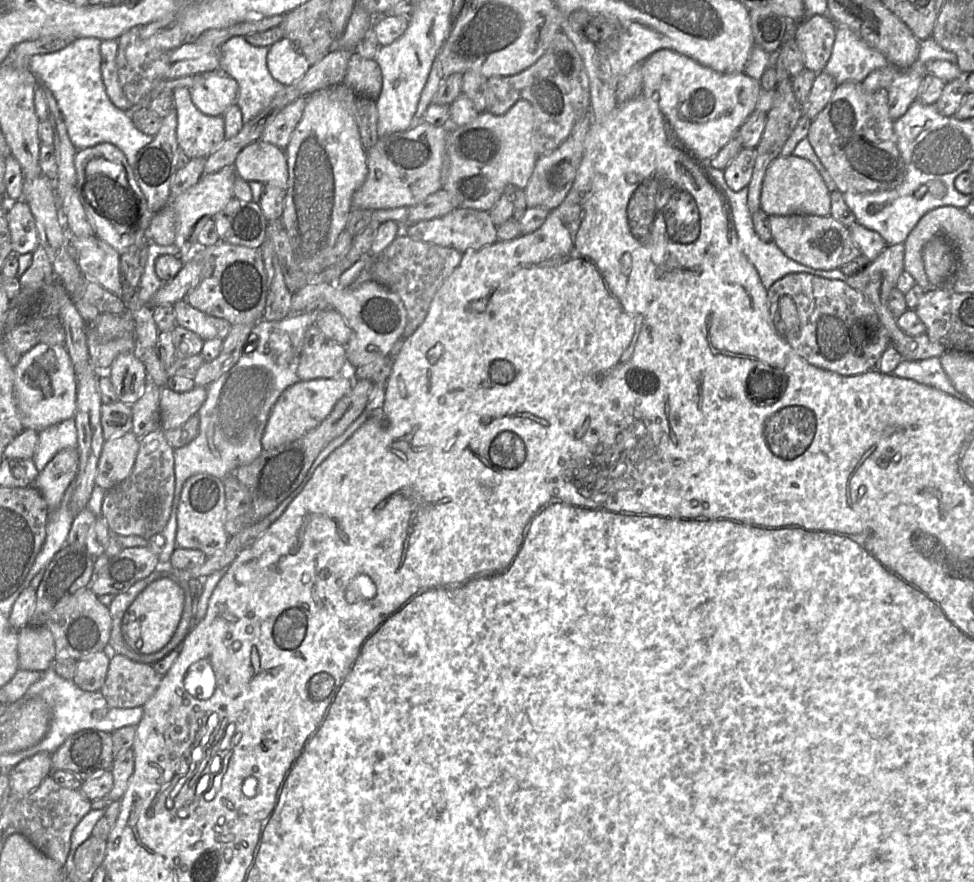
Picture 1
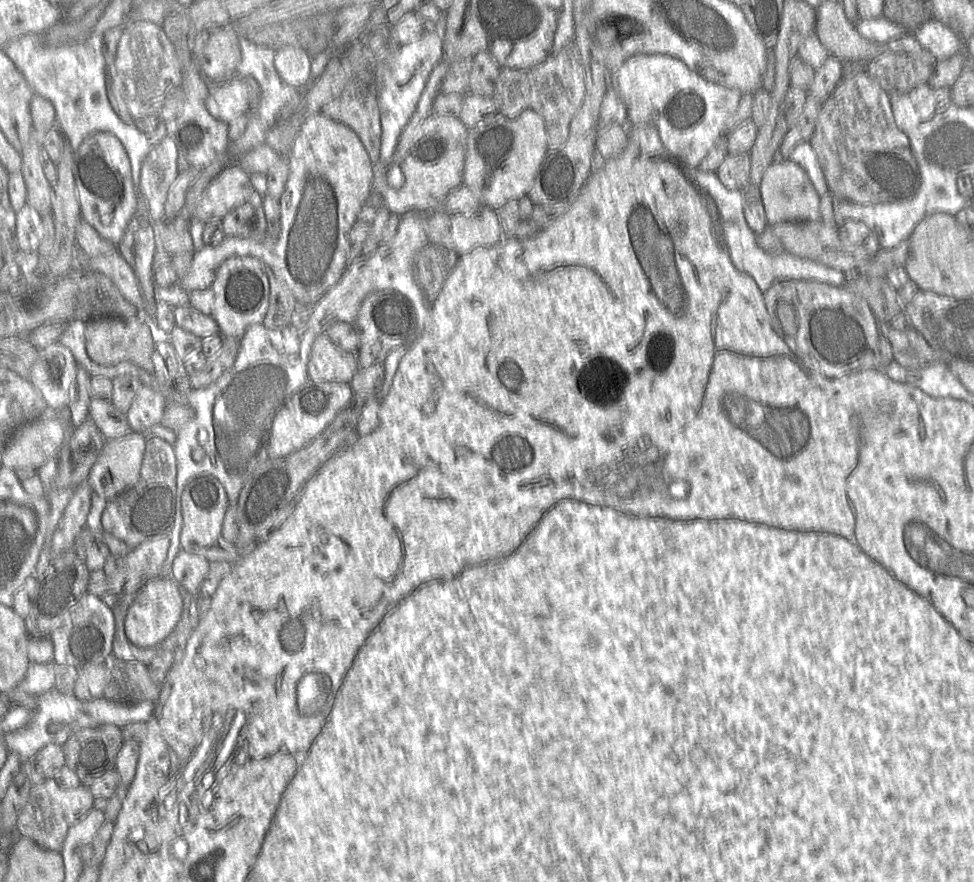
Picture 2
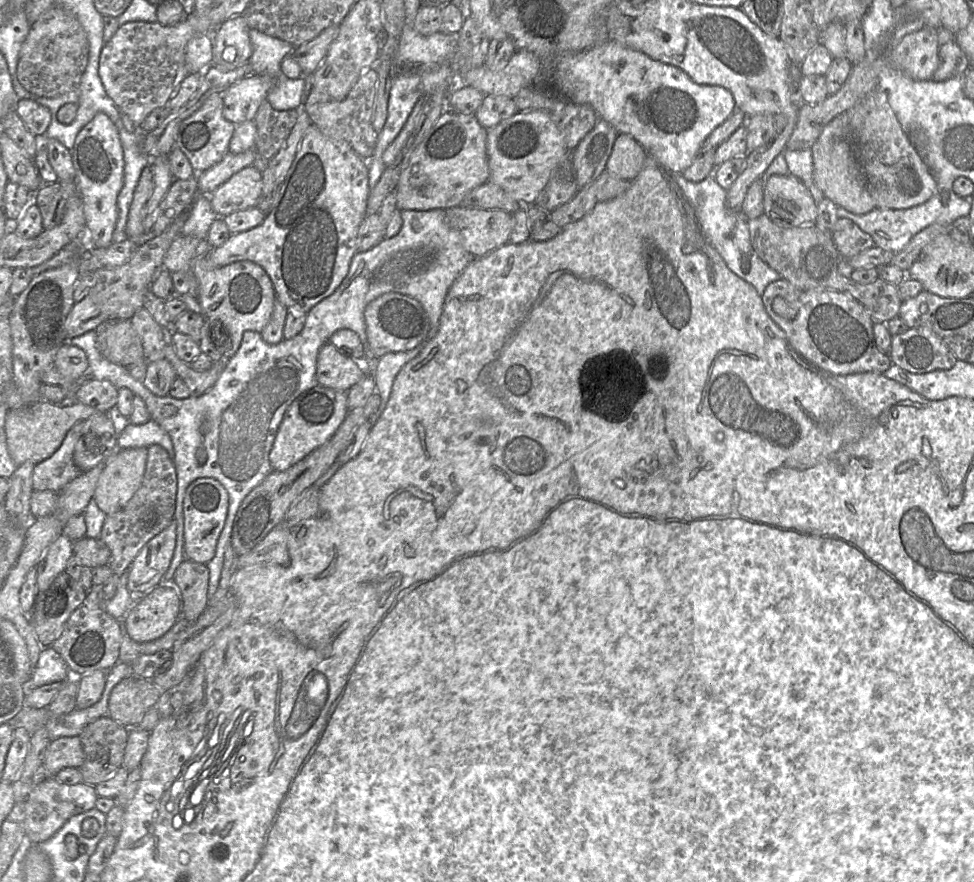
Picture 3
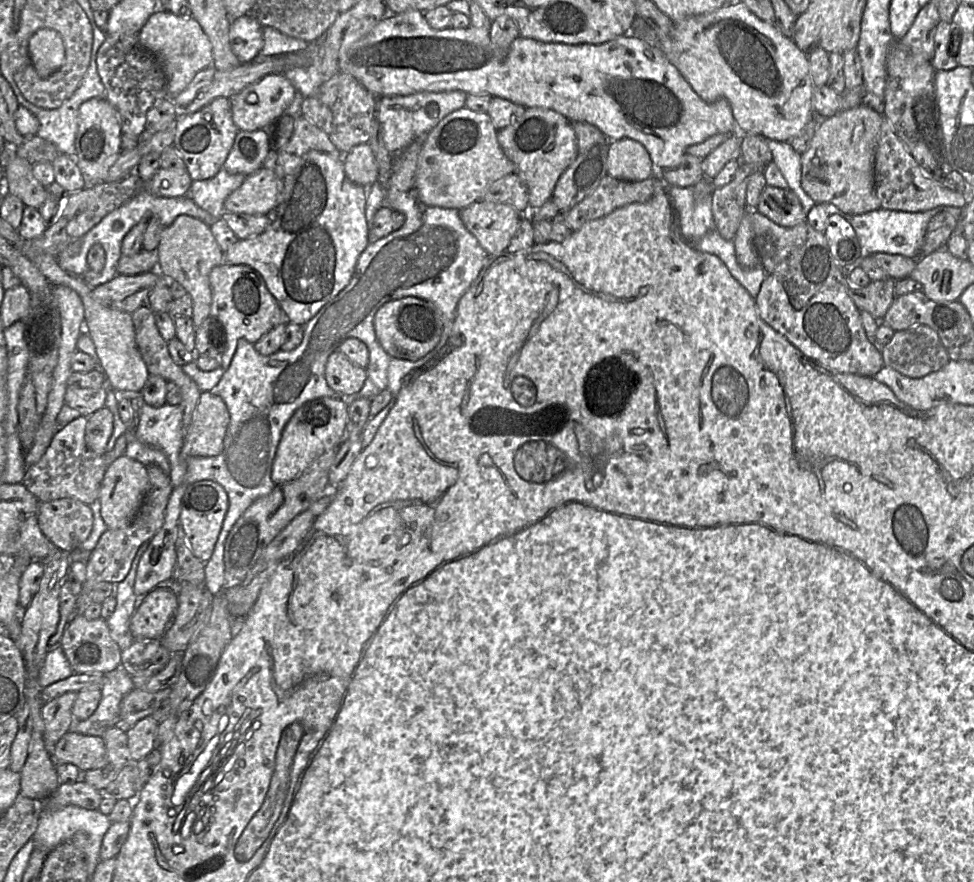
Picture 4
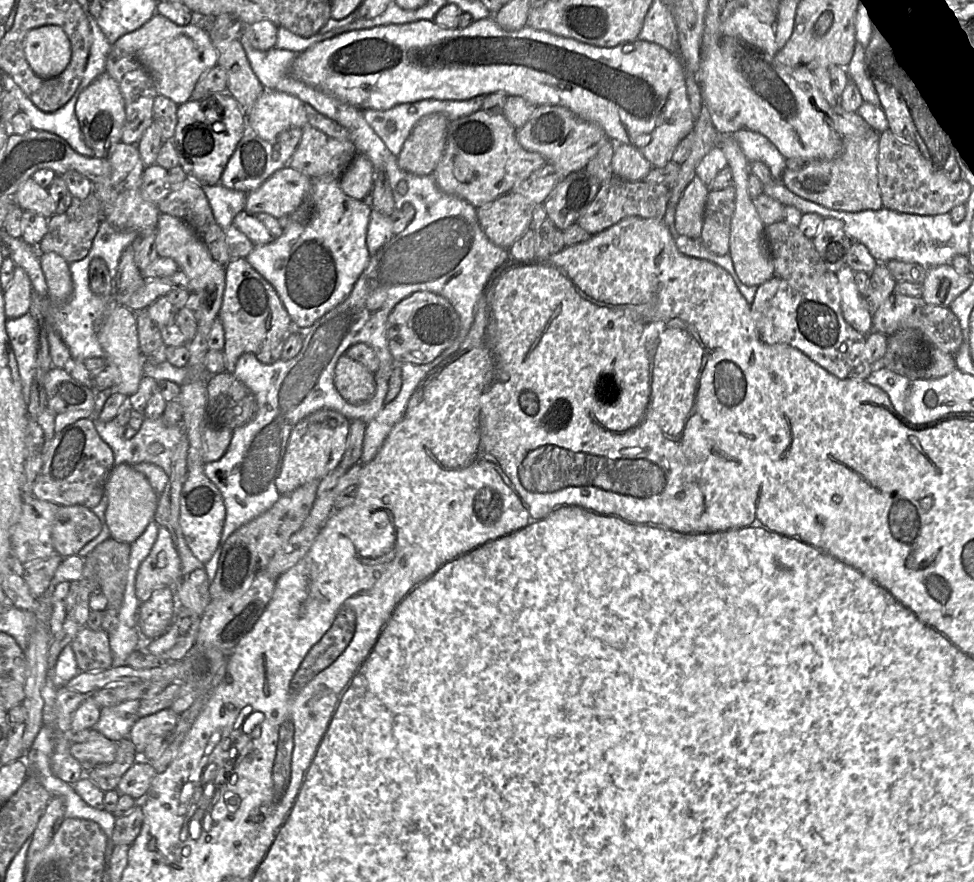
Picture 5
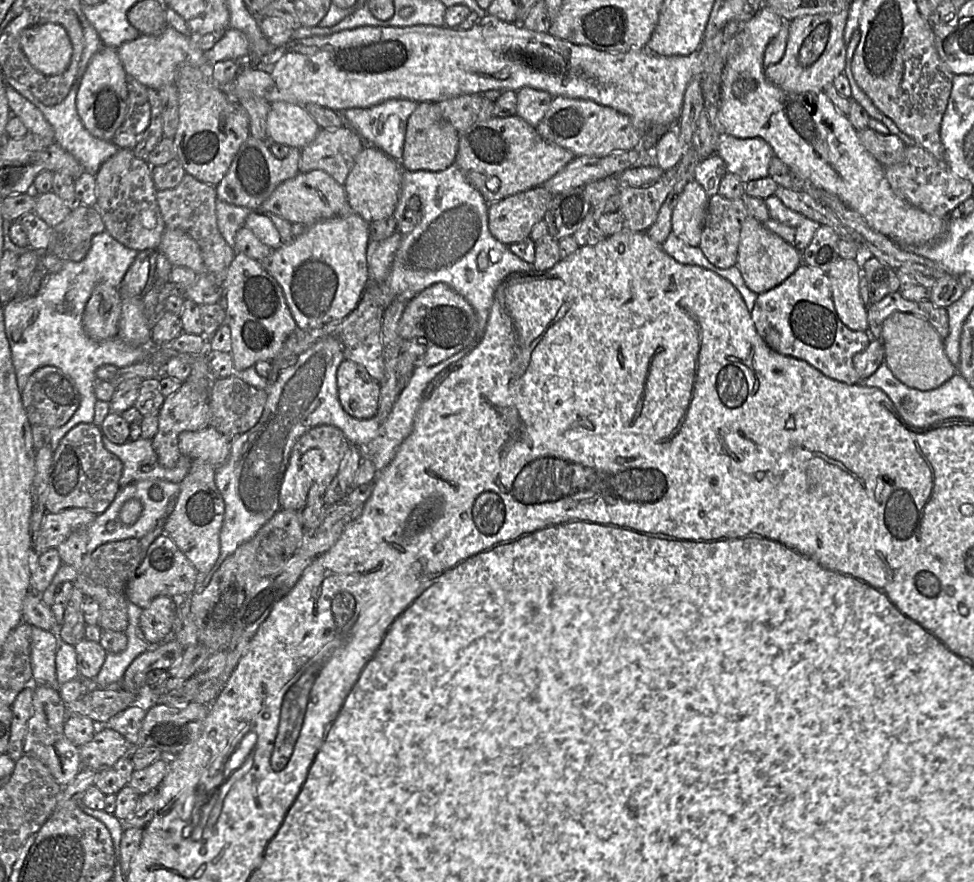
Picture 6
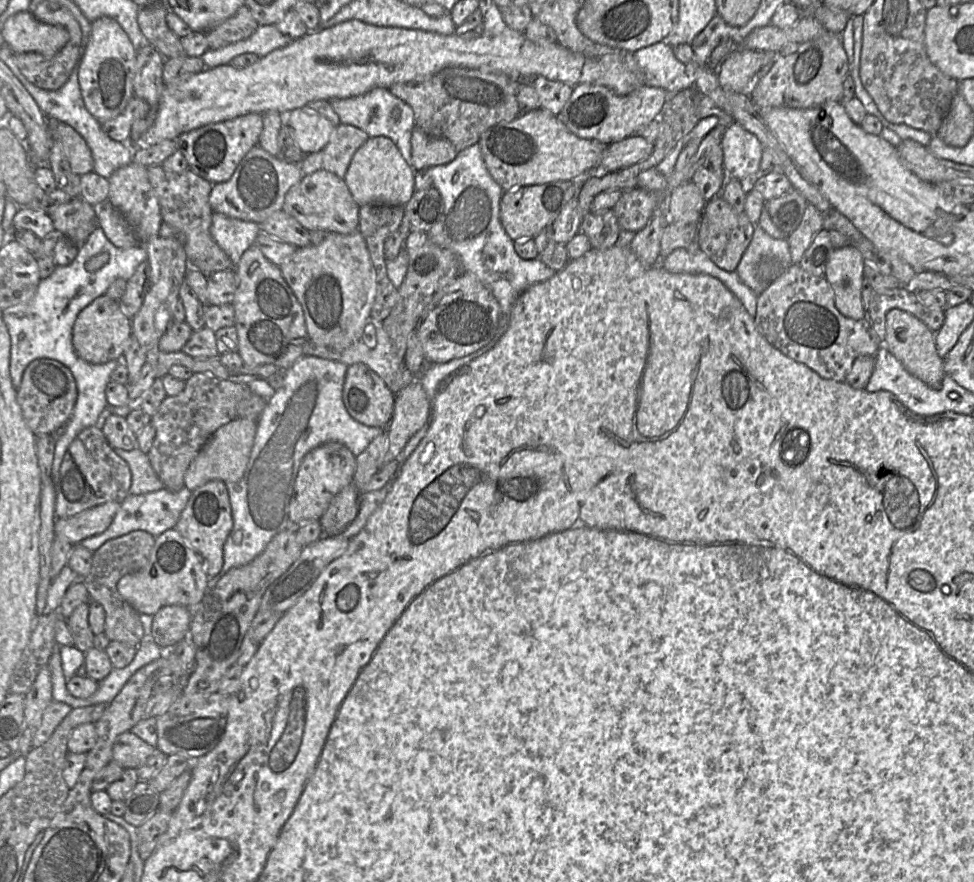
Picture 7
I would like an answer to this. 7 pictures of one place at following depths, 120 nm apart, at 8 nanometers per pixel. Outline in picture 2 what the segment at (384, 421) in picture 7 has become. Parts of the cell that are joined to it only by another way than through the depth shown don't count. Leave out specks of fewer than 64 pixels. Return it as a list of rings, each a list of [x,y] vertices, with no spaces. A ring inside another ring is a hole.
[[[325,333],[315,338],[307,363],[309,381],[349,383],[358,369],[356,352],[343,350]]]

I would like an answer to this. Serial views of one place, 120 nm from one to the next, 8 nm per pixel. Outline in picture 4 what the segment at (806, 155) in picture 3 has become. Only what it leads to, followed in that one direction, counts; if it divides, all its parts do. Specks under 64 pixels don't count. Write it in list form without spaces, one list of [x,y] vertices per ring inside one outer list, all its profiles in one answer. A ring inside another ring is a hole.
[[[767,139],[768,147],[789,188],[798,196],[803,211],[807,215],[816,204],[801,187],[801,154],[798,154],[789,142]]]

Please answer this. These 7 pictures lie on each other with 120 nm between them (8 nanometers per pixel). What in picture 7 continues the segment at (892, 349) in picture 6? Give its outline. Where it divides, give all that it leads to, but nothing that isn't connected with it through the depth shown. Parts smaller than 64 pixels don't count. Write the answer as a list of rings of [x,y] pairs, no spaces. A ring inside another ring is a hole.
[[[892,309],[886,314],[885,346],[903,365],[908,373],[933,389],[941,388],[944,371],[944,359],[936,349],[935,333],[912,314],[900,309]]]

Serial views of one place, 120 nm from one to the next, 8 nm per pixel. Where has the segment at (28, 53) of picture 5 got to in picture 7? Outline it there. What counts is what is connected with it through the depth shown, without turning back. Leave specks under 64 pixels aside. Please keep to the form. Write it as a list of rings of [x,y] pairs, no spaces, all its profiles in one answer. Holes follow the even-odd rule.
[[[29,10],[11,15],[5,21],[1,35],[13,53],[36,52],[46,57],[58,53],[70,38],[66,28],[43,23]]]

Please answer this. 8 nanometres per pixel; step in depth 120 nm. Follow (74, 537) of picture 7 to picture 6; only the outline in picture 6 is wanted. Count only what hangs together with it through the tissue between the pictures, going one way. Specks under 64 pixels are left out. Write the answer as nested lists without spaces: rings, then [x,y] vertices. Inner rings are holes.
[[[69,508],[43,517],[40,529],[32,533],[32,550],[41,555],[63,542],[73,531],[86,528],[96,518],[96,514],[85,508]]]

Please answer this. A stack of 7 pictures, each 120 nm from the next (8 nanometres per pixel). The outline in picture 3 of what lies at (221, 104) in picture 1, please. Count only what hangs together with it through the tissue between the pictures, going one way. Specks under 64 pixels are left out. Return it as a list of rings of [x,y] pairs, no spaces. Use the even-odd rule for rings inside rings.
[[[253,75],[231,85],[222,95],[223,116],[235,125],[253,121],[272,87],[265,75]]]

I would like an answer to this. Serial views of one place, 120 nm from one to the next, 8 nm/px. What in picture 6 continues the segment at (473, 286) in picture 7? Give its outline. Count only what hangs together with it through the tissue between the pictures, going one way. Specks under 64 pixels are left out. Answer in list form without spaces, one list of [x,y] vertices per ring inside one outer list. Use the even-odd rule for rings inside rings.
[[[436,283],[407,302],[399,321],[398,334],[401,338],[402,351],[410,356],[415,367],[434,366],[462,350],[475,347],[480,341],[479,338],[476,340],[478,325],[477,314],[470,303],[447,284]]]

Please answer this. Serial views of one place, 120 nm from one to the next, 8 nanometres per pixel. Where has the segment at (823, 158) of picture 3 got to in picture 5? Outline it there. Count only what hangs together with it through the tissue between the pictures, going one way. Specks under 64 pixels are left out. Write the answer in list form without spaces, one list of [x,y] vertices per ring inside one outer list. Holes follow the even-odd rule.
[[[875,130],[860,138],[844,138],[842,152],[829,161],[810,161],[800,170],[786,168],[780,181],[796,195],[831,210],[861,212],[880,210],[883,202],[878,185],[880,133]]]

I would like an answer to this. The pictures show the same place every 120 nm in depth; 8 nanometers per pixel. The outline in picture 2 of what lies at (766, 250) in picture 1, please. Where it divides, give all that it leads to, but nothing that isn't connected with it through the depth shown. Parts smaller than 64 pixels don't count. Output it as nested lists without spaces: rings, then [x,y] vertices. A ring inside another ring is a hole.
[[[698,167],[686,170],[683,168],[683,172],[701,191],[714,200],[722,220],[724,236],[733,265],[739,271],[750,275],[762,293],[775,282],[785,279],[819,281],[833,286],[843,286],[847,281],[843,271],[827,267],[815,261],[788,252],[777,255],[766,253],[757,245],[756,233],[750,229],[746,222],[743,211],[742,190],[726,188],[717,177],[716,172],[702,171]]]

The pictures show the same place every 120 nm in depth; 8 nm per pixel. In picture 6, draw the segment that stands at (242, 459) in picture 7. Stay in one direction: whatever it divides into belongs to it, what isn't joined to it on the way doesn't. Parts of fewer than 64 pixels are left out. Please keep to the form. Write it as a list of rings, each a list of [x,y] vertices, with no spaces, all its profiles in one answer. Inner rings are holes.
[[[213,427],[199,431],[183,431],[178,436],[180,454],[192,463],[202,460],[213,467],[222,465],[230,453],[231,438],[218,432]]]

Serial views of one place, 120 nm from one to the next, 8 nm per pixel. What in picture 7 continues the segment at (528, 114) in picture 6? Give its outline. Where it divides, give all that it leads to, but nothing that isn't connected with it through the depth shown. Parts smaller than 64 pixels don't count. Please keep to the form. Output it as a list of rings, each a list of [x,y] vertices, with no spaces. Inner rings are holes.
[[[537,76],[532,87],[538,94],[540,109],[548,110],[556,116],[561,112],[574,89],[568,84],[543,76]]]

